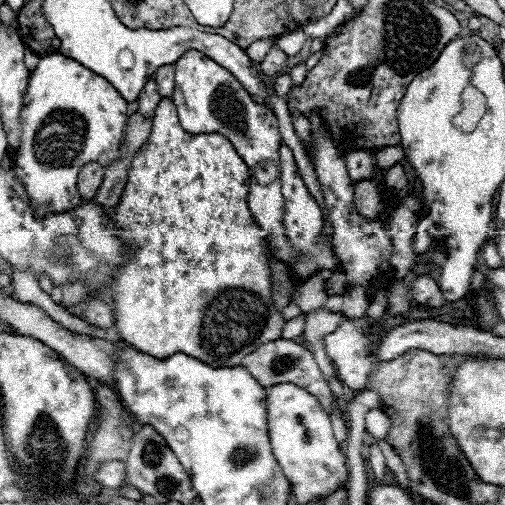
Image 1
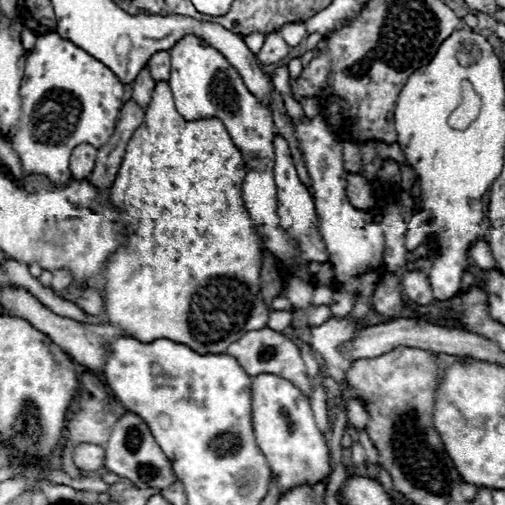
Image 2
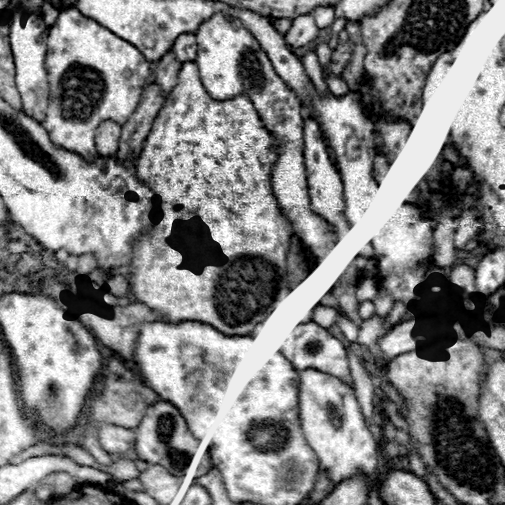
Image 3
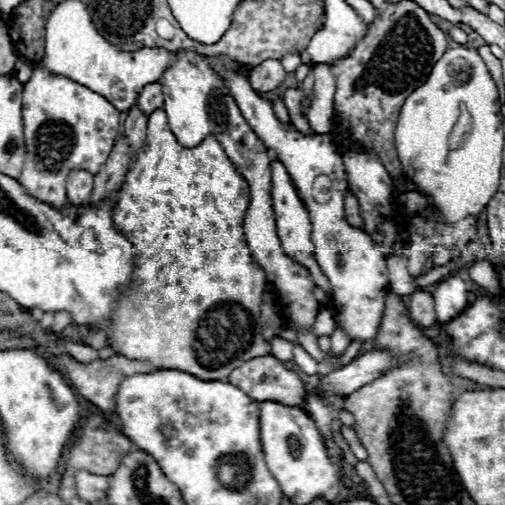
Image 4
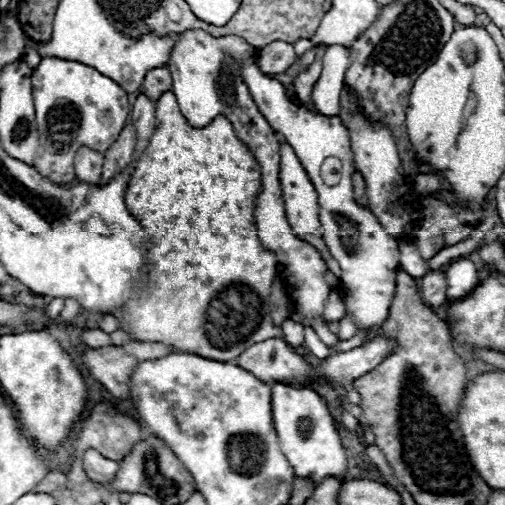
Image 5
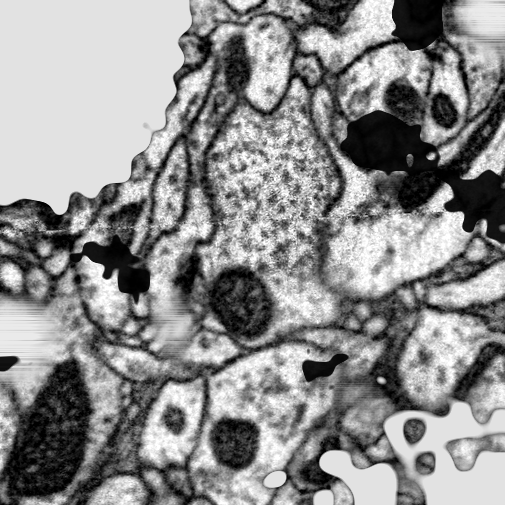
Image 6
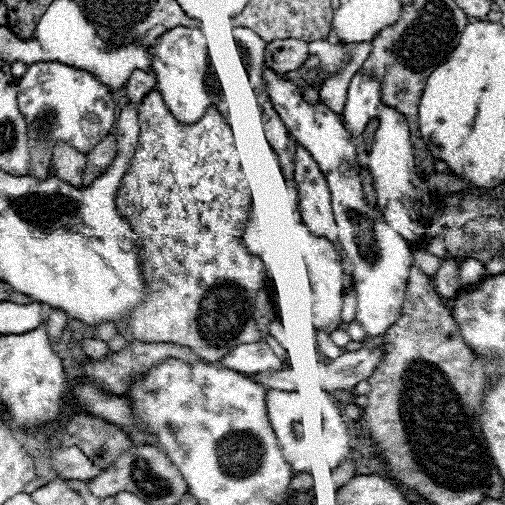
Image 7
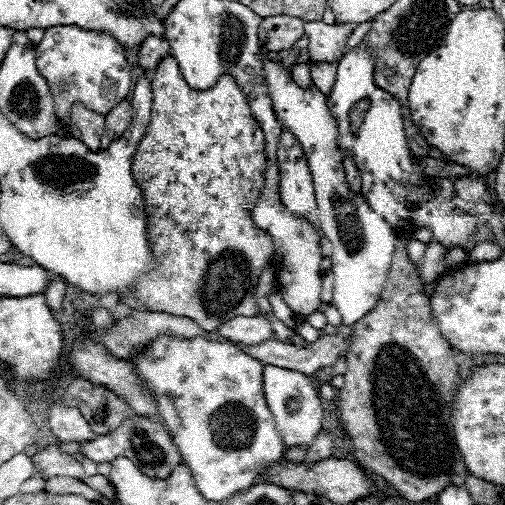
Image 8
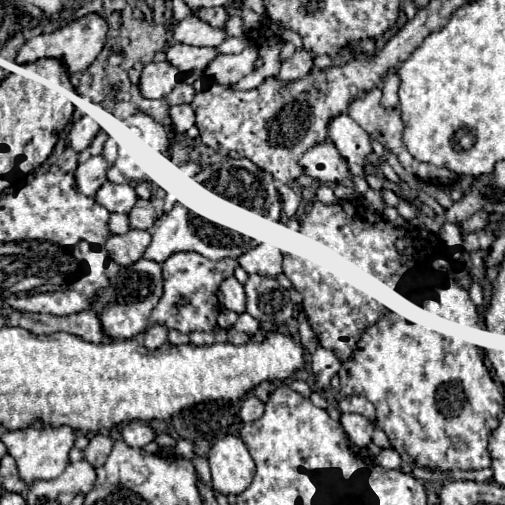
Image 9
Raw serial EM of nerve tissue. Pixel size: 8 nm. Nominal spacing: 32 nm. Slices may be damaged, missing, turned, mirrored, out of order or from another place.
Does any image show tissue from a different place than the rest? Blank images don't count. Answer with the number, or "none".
9

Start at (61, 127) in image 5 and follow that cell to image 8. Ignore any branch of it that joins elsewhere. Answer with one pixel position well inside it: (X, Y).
(87, 67)

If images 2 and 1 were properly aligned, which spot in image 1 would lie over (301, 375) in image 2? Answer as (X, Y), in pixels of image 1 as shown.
(316, 383)

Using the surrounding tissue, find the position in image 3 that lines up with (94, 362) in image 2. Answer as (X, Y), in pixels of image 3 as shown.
(120, 343)

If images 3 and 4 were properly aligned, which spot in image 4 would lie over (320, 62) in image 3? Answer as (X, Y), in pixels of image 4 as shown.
(287, 106)

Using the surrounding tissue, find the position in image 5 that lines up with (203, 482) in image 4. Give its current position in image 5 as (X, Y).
(214, 465)

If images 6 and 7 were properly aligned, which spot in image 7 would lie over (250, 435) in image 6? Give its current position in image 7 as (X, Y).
(222, 448)

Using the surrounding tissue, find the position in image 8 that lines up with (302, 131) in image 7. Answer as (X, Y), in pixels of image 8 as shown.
(289, 111)

